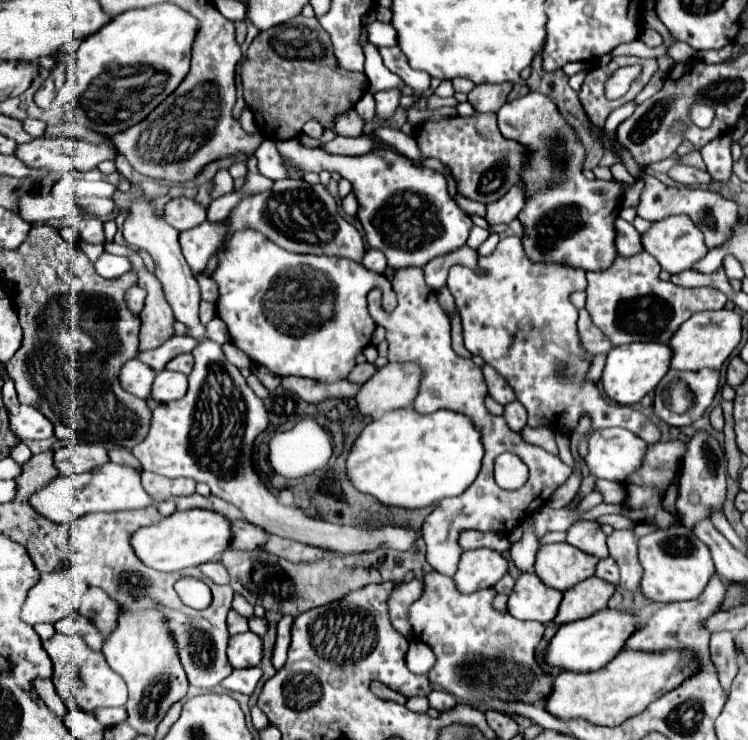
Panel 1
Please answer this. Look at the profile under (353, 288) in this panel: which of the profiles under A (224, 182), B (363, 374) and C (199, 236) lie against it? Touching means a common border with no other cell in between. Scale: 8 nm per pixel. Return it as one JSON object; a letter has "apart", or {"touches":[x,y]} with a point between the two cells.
{"A":"apart","B":{"touches":[350,370]},"C":{"touches":[220,246]}}

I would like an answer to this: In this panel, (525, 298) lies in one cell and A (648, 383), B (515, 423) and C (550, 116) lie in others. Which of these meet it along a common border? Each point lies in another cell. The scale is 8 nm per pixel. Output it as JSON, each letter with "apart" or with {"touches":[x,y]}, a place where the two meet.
{"A":{"touches":[609,399]},"B":{"touches":[525,409]},"C":{"touches":[547,263]}}

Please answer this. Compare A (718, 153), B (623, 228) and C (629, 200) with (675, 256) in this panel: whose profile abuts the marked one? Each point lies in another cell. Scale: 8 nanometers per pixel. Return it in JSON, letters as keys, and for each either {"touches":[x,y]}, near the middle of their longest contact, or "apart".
{"A":"apart","B":{"touches":[641,243]},"C":"apart"}

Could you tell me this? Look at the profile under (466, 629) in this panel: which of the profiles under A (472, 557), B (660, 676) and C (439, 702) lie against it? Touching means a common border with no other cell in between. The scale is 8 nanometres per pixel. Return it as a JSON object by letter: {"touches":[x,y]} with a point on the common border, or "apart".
{"A":{"touches":[469,593]},"B":{"touches":[548,690]},"C":{"touches":[447,691]}}

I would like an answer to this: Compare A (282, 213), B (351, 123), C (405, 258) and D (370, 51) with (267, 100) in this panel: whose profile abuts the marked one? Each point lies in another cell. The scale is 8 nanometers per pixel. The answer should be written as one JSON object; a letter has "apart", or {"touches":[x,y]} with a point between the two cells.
{"A":"apart","B":{"touches":[337,115]},"C":{"touches":[285,139]},"D":{"touches":[368,80]}}

